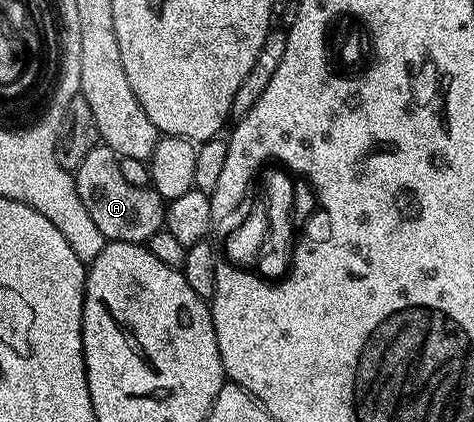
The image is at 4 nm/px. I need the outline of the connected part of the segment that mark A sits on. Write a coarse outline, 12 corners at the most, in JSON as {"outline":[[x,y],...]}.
{"outline":[[108,145],[73,170],[107,241],[147,243],[168,202],[121,175]]}

